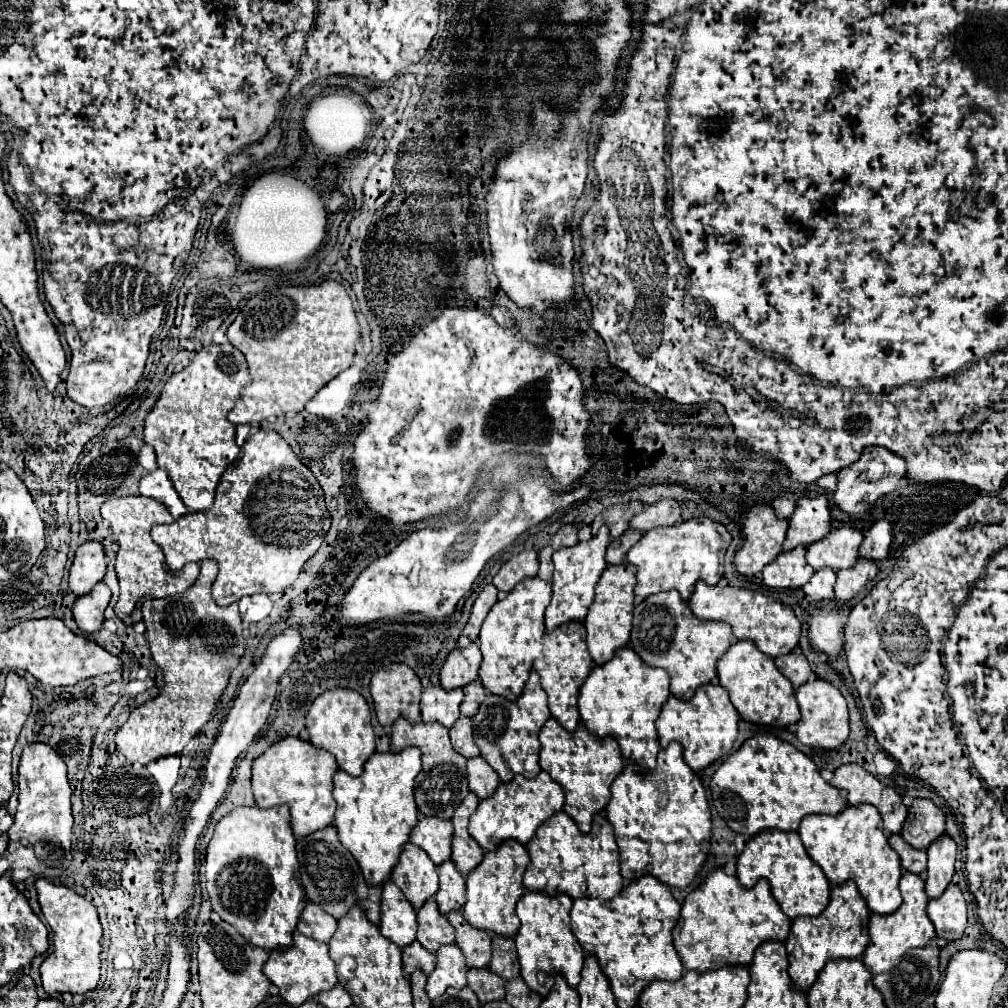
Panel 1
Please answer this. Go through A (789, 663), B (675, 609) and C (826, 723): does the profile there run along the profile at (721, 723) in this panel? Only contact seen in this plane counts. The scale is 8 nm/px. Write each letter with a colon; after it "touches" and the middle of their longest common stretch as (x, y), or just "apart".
A: apart
B: touches (692, 695)
C: apart

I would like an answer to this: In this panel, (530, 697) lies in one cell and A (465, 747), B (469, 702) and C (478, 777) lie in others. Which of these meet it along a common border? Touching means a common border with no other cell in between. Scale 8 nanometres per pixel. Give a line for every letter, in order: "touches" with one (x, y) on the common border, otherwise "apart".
A: touches (473, 736)
B: touches (480, 703)
C: touches (491, 767)

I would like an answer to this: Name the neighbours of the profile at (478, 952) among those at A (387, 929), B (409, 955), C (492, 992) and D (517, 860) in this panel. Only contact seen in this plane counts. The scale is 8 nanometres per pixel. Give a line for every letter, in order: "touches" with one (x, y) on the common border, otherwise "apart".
A: apart
B: apart
C: touches (478, 967)
D: touches (473, 925)

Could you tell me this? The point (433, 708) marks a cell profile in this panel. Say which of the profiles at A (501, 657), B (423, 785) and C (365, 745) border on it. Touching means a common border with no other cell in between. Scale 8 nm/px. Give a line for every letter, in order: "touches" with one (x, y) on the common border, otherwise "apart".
A: apart
B: touches (436, 722)
C: apart

